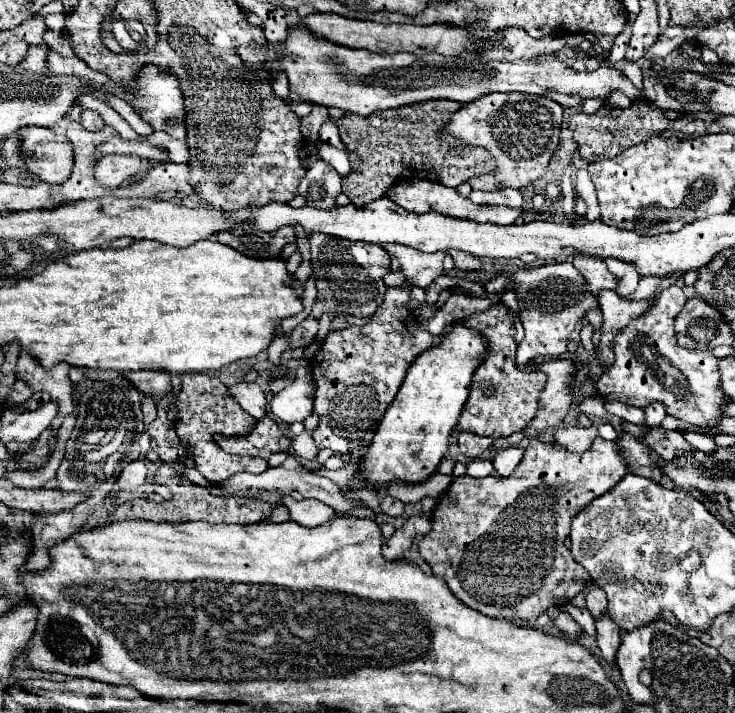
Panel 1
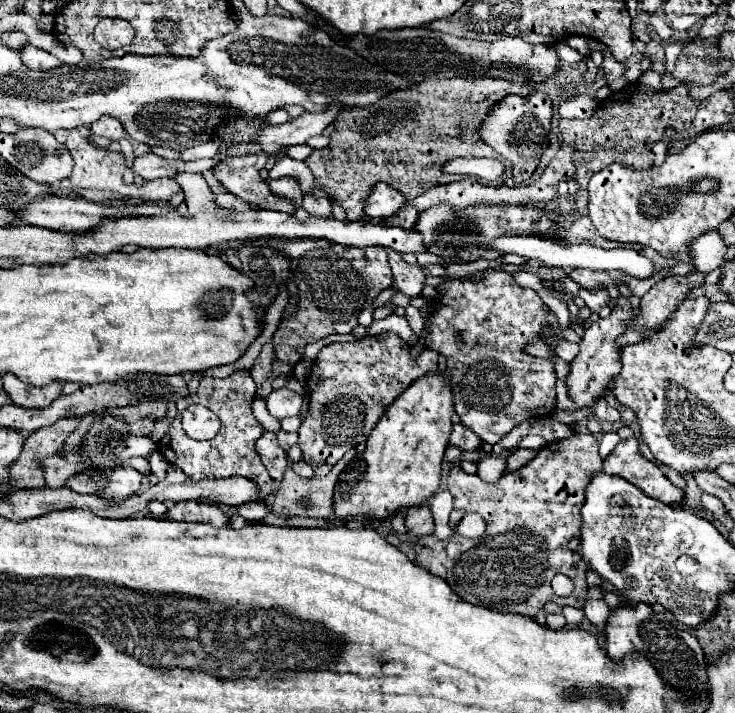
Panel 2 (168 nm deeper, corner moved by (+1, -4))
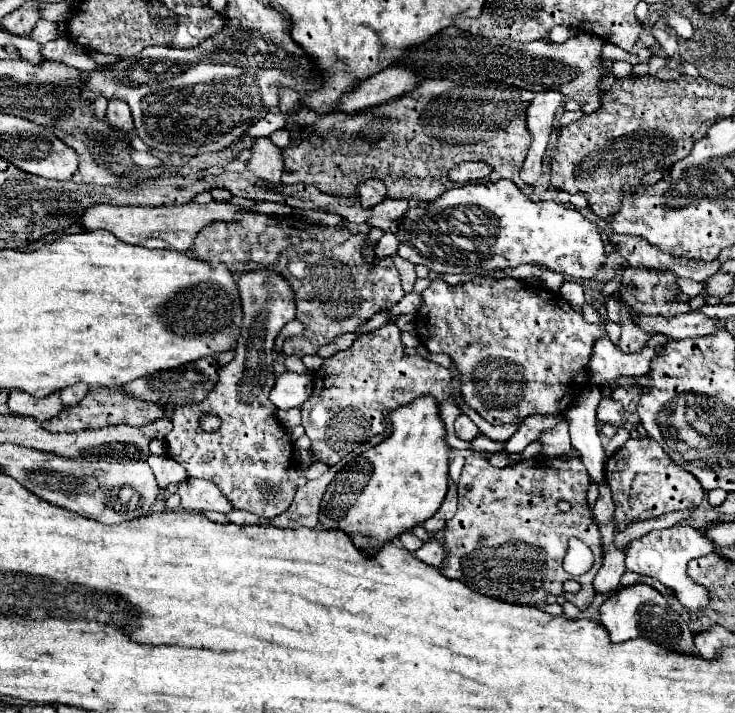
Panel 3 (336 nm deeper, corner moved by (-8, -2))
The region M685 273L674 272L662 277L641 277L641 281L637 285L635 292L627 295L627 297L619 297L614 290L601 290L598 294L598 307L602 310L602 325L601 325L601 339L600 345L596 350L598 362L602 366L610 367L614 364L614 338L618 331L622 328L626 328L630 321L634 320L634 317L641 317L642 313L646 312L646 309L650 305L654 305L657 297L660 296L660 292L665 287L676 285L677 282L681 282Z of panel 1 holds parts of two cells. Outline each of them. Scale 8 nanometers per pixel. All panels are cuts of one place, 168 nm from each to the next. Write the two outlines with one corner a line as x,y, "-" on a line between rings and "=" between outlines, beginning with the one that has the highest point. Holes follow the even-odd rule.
679,271
669,273
662,277
641,277
641,281
639,281
635,292
627,295
625,299
629,301
649,300
649,298
652,298
655,294
662,292
665,287
681,282
684,274
685,273
=
601,290
598,294
598,307
602,310
601,339
596,355
597,359
599,359
598,362
602,366
610,367
614,364
614,338
618,331
626,328
626,325
629,325
630,321
634,320
634,317
641,317
642,313
646,312
650,305
654,305
659,296
660,293
657,293
649,300
629,301
624,297
619,297
614,290

